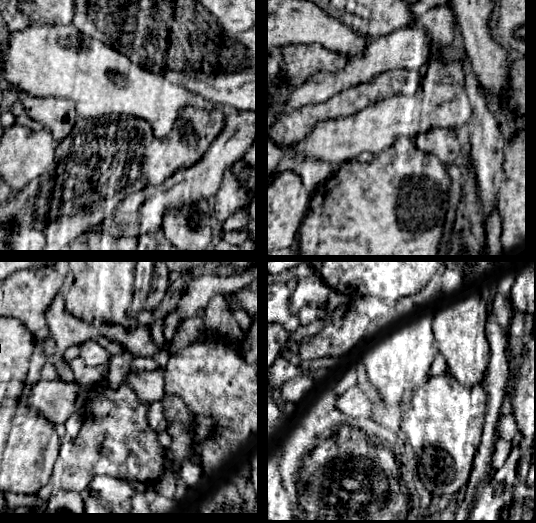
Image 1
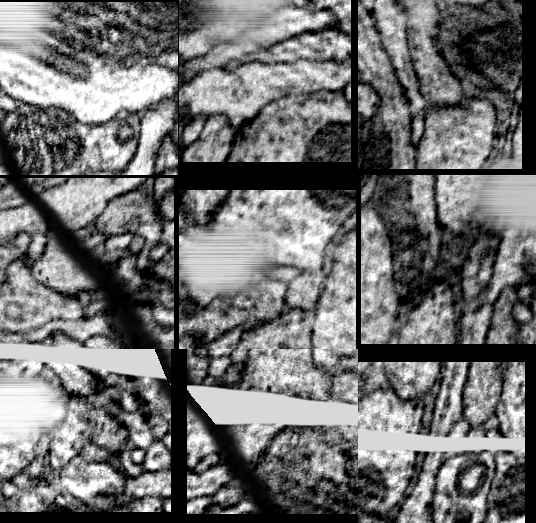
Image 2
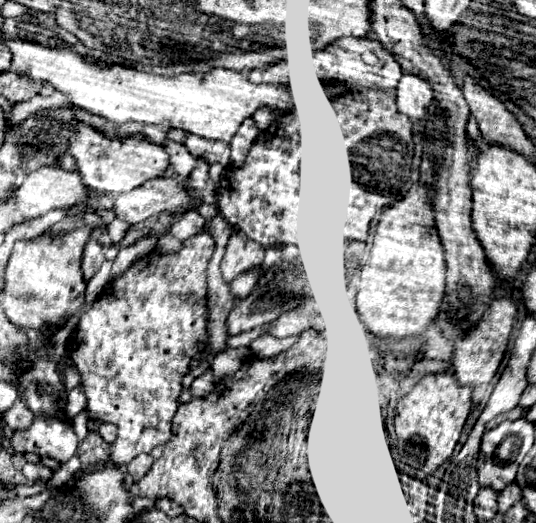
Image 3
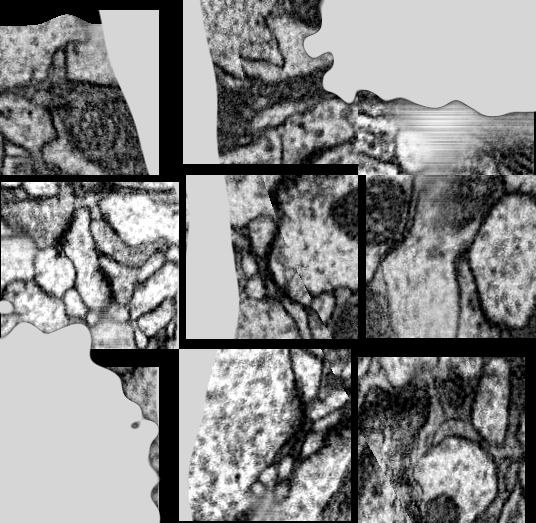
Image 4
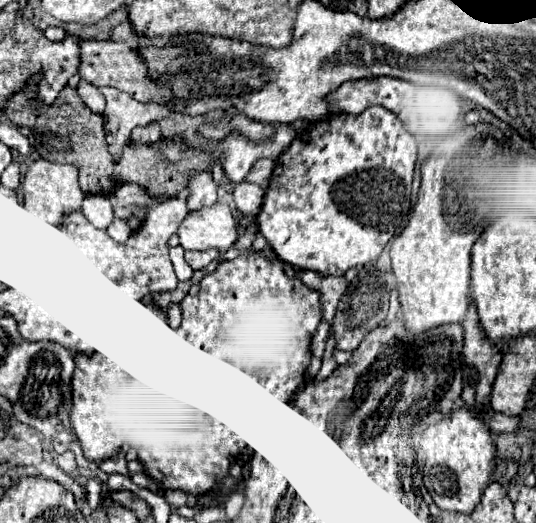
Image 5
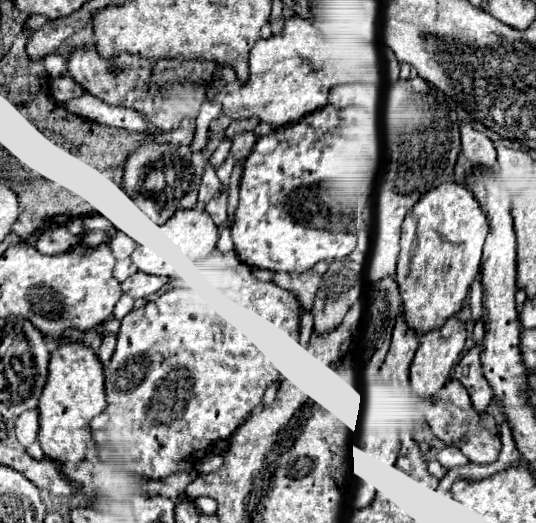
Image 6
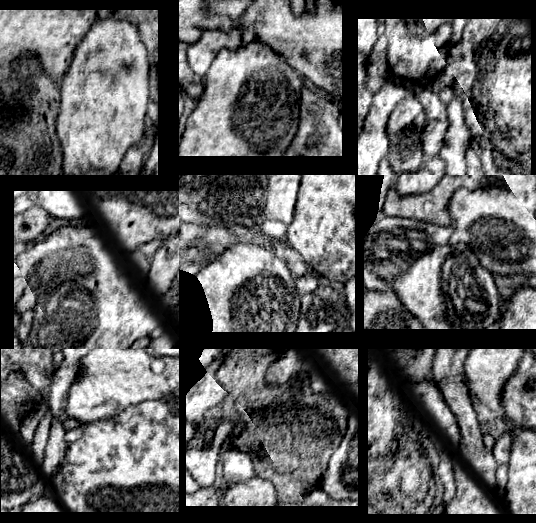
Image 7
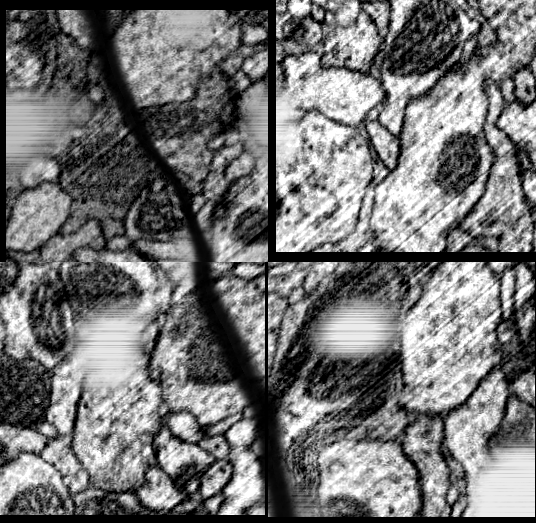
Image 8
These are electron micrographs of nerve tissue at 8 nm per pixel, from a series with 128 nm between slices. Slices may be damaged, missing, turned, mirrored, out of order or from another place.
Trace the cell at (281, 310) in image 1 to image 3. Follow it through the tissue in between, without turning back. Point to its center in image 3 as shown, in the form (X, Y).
(241, 256)

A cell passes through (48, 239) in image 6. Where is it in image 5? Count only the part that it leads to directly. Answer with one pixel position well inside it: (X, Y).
(120, 229)

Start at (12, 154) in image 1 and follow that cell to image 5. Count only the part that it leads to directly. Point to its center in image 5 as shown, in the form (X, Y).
(52, 189)

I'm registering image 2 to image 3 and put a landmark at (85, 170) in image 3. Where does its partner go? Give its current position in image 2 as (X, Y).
(75, 185)

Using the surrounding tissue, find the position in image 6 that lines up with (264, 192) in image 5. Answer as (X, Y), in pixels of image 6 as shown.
(232, 194)

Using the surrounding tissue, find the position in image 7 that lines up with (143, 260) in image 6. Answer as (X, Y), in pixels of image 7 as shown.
(30, 197)

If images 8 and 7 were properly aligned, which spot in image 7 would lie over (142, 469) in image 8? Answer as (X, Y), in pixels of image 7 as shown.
(366, 118)

